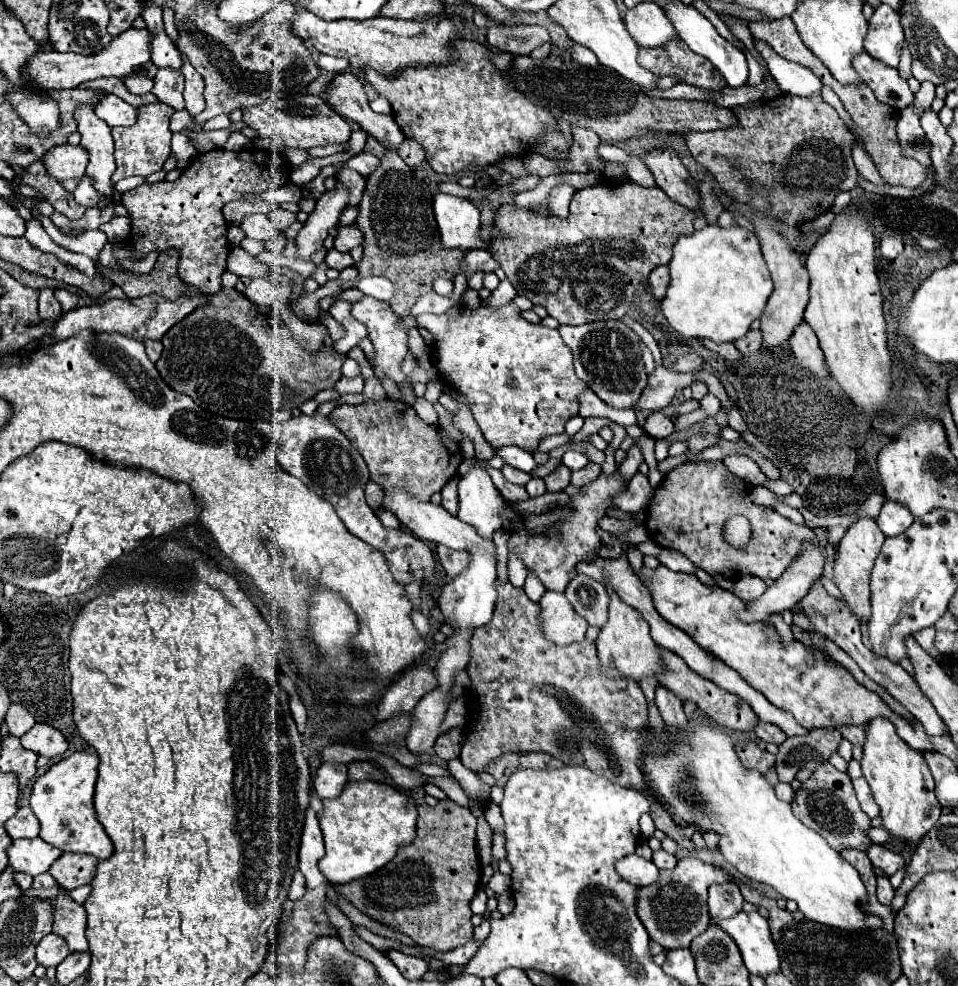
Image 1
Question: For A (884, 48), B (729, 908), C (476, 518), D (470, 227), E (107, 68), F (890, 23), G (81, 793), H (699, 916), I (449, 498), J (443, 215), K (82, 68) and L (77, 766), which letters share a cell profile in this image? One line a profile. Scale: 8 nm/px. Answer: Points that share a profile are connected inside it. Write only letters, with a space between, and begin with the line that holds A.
A F
B
C
D J
E K
G L
H
I

